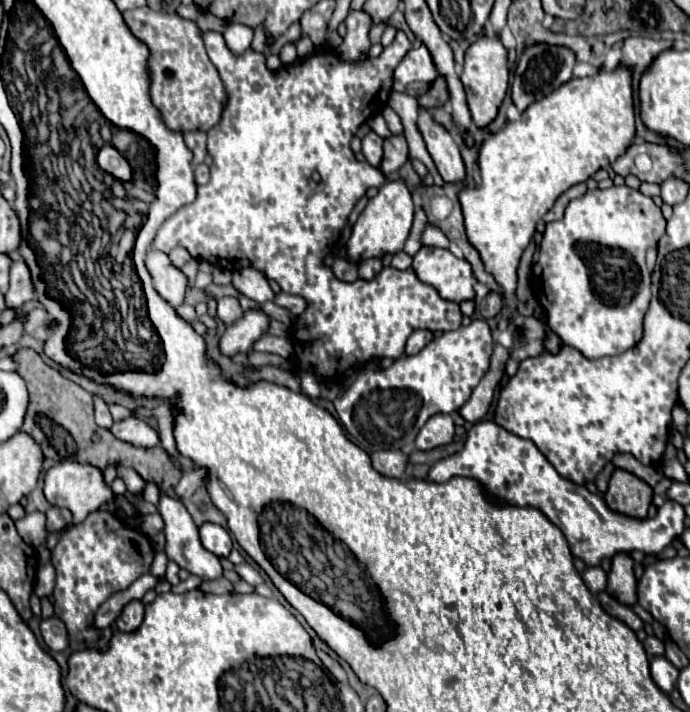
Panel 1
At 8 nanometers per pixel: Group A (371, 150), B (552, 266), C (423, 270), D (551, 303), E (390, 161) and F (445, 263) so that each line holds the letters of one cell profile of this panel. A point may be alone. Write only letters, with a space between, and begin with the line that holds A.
A
B D
C F
E

